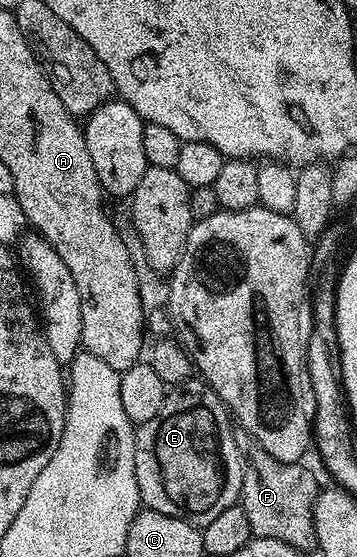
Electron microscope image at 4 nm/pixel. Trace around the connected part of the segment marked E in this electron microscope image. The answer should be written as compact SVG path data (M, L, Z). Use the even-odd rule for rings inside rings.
M194 381L167 389L160 412L137 427L134 471L138 497L145 509L201 528L239 501L243 465L226 405L205 381Z

